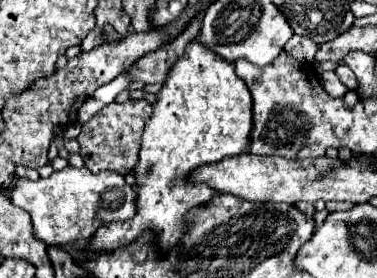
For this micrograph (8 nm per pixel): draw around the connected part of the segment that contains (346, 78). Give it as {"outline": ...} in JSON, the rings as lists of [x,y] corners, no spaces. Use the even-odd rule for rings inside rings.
{"outline":[[[344,63],[342,65],[339,65],[335,69],[335,72],[338,75],[341,82],[344,85],[347,85],[349,89],[354,90],[357,88],[358,83],[356,77],[347,65],[345,65]]]}

